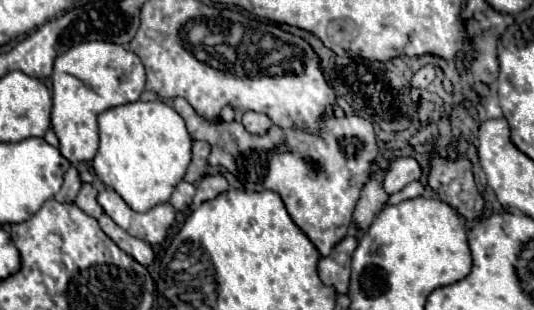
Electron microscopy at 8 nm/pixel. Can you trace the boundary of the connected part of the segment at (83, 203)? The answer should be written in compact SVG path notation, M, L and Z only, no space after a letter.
M83 184L81 186L81 190L79 190L77 198L75 198L75 204L83 212L87 212L89 216L93 216L93 218L99 218L103 214L103 208L97 202L97 190L91 184Z

